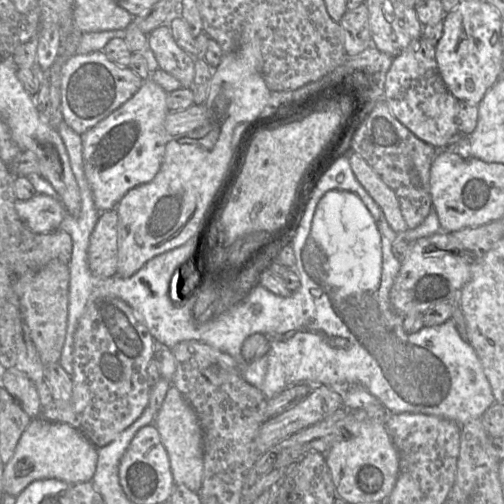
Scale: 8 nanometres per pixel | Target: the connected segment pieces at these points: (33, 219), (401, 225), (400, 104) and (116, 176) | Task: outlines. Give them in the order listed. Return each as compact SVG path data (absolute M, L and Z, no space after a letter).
M37 192L29 200L16 199L14 206L21 221L35 233L57 230L66 210L60 200Z
M350 152L348 156L357 180L379 205L391 228L397 233L407 230L395 192L362 157L354 152Z
M422 36L393 58L384 82L384 100L392 114L417 138L441 148L458 132L455 117L458 100L443 83L435 57L435 47Z
M149 77L143 81L140 89L128 101L81 135L84 172L91 187L95 205L100 212L116 209L118 202L130 189L152 181L159 172L164 158L166 144L171 139L171 136L166 132L164 126L165 118L169 113L166 96L167 92Z

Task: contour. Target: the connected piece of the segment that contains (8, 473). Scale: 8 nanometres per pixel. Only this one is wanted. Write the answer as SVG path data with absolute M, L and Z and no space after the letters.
M42 416L33 418L22 433L14 455L4 465L3 492L18 496L30 483L40 479L58 479L70 485L92 481L97 460L97 447L71 425Z

